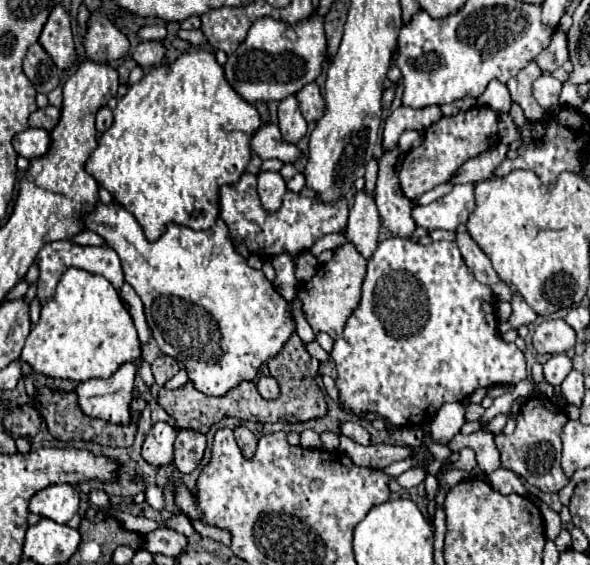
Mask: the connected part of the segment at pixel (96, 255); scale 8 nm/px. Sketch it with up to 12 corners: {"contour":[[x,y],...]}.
{"contour":[[46,244],[38,258],[38,298],[52,296],[68,268],[104,276],[116,290],[124,276],[108,246]]}

